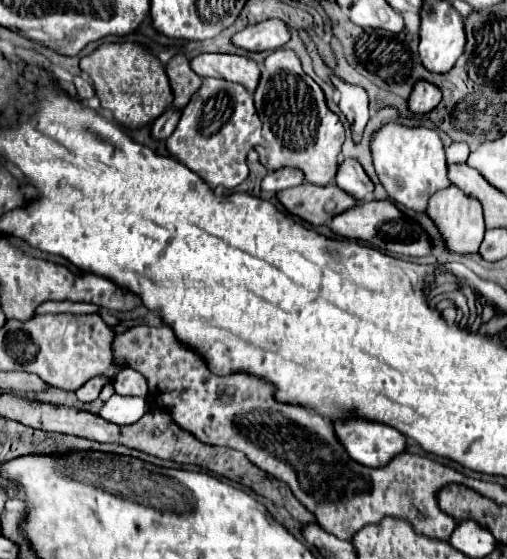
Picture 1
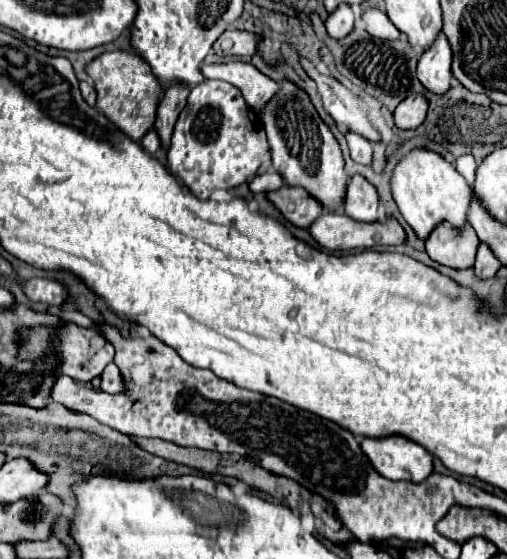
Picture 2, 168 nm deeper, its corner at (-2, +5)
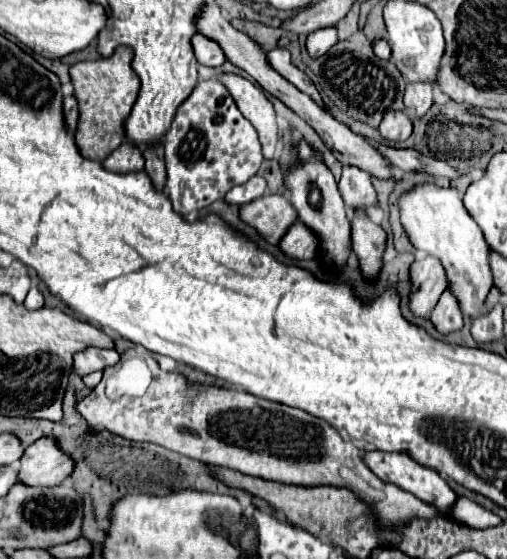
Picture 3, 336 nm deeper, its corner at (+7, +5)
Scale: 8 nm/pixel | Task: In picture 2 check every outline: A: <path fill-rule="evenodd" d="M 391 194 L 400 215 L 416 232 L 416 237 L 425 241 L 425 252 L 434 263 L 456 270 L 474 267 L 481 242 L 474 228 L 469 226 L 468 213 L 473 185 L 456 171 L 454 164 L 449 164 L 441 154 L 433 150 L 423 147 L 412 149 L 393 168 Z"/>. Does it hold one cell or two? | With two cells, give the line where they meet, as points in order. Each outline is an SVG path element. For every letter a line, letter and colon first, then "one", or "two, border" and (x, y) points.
A: two, border (468, 226), (462, 231), (456, 232), (447, 222), (442, 222), (424, 240)

